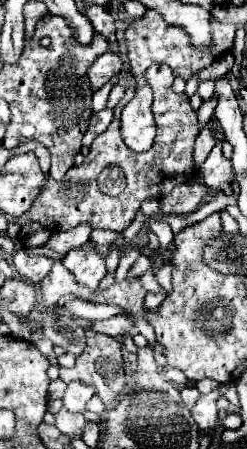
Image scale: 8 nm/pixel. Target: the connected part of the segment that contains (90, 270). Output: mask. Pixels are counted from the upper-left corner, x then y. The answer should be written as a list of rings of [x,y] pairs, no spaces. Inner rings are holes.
[[[90,244],[82,246],[82,248],[76,248],[76,250],[70,250],[66,254],[66,258],[62,260],[64,268],[68,268],[76,282],[90,288],[90,290],[96,290],[100,280],[106,276],[106,260],[94,250],[90,248]]]

